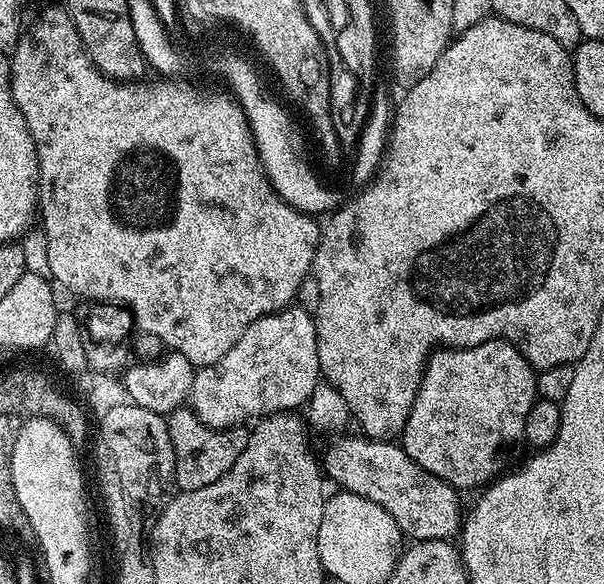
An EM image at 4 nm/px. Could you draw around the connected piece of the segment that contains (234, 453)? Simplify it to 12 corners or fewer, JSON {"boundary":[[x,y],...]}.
{"boundary":[[168,413],[181,490],[211,486],[243,454],[249,428]]}

